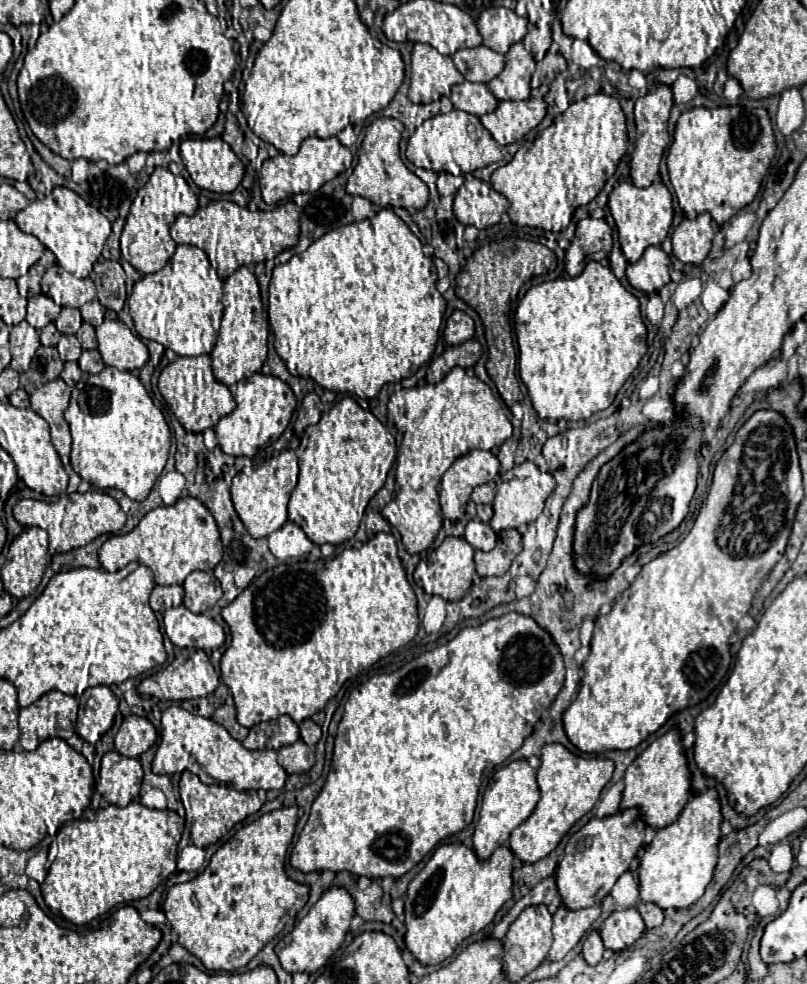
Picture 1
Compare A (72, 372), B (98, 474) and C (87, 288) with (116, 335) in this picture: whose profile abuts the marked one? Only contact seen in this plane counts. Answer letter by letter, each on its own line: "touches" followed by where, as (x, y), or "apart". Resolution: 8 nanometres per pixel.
A: apart
B: touches (119, 369)
C: apart

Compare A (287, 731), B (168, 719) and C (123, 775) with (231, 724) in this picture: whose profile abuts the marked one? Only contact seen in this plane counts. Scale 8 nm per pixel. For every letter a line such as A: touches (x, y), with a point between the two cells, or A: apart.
A: touches (246, 736)
B: touches (225, 730)
C: apart

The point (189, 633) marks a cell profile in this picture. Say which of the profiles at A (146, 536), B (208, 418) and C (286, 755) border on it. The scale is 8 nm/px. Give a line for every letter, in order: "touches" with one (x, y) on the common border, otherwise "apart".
A: apart
B: apart
C: apart

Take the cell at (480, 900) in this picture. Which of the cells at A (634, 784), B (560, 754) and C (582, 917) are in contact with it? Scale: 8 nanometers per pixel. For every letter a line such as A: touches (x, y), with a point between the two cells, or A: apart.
A: apart
B: touches (511, 852)
C: apart

